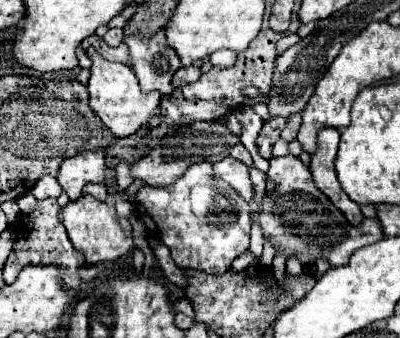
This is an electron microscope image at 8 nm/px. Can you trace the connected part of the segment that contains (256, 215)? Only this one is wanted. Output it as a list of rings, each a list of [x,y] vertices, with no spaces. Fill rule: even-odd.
[[[273,156],[269,160],[267,180],[275,184],[275,190],[265,192],[263,202],[253,206],[249,218],[261,224],[265,240],[275,246],[275,252],[285,254],[285,258],[297,258],[301,264],[313,264],[321,258],[331,266],[341,266],[357,248],[369,246],[383,236],[377,218],[363,218],[359,226],[351,226],[343,212],[313,184],[309,168],[297,156]]]

